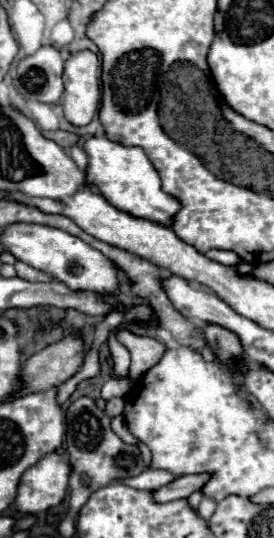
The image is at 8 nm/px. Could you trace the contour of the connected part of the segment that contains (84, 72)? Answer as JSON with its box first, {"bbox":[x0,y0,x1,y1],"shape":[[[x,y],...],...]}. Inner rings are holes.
{"bbox":[64,51,100,125],"shape":[[[90,51],[74,53],[64,65],[64,117],[72,125],[88,125],[100,107],[98,57]]]}

